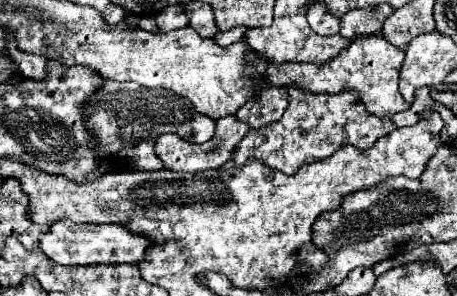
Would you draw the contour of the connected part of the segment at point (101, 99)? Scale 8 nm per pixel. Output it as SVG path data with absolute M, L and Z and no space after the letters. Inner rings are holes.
M104 81L102 89L88 101L84 113L86 127L96 135L98 153L102 153L102 157L110 153L116 155L128 145L136 145L164 133L176 133L190 143L204 143L214 135L214 121L196 113L188 99L166 89L148 89L130 81Z

